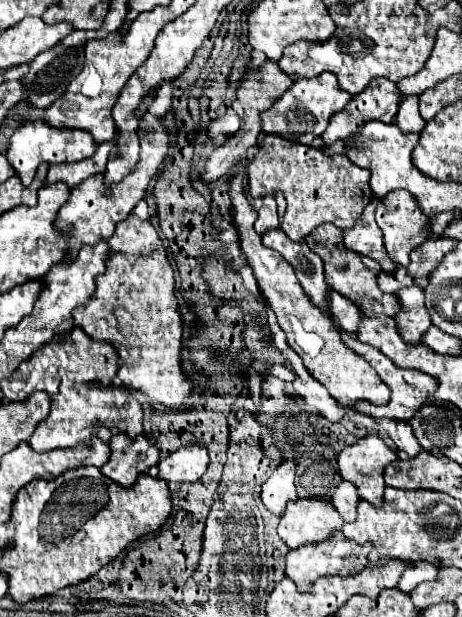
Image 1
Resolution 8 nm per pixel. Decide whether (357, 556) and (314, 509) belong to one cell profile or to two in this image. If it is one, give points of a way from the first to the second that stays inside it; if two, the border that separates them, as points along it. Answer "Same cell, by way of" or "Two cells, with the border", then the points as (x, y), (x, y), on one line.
Two cells, with the border (291, 550), (299, 549), (305, 544), (325, 541), (335, 530), (341, 530)

